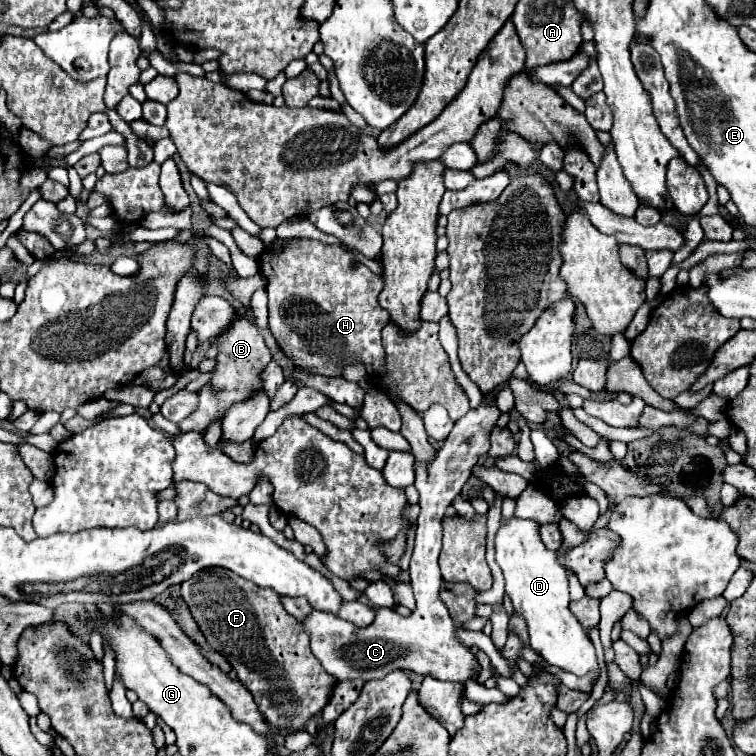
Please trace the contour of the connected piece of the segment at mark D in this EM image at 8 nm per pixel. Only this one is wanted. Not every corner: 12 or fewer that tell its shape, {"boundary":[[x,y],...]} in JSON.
{"boundary":[[534,521],[496,533],[506,595],[550,665],[600,679],[568,573]]}

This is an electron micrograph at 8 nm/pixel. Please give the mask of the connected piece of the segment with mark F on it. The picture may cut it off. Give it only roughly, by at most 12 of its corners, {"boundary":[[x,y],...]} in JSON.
{"boundary":[[222,567],[180,595],[270,725],[298,731],[336,679],[274,589]]}

